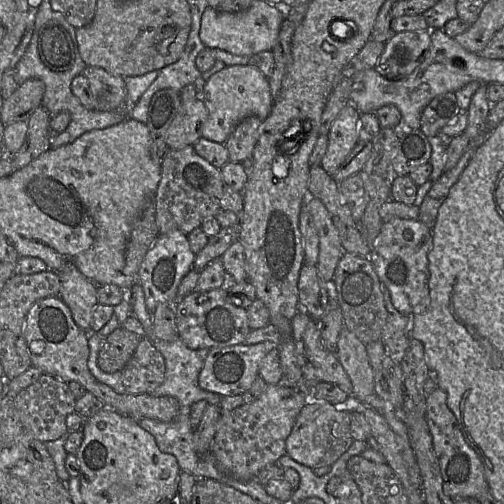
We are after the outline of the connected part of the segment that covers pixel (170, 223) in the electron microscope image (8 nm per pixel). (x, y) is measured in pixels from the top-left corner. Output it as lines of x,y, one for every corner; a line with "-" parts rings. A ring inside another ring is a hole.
193,145
179,150
168,150
160,162
161,178
150,198
157,214
159,234
178,230
188,235
199,228
203,221
214,218
220,210
223,191
220,169
200,157

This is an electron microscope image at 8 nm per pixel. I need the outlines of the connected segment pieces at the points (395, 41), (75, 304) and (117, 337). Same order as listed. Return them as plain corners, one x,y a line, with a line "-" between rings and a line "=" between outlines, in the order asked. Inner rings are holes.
430,30
394,32
383,44
383,51
372,68
395,79
410,74
422,62
431,44
=
75,266
58,272
61,288
58,297
69,307
75,323
85,332
90,330
92,313
98,304
97,285
85,278
=
124,327
115,329
101,343
97,357
99,368
106,373
122,371
142,338

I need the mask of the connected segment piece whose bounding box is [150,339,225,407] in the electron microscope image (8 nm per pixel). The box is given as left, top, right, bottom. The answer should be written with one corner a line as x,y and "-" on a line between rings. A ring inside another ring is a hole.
180,339
174,341
150,340
165,359
166,373
164,382
150,394
155,397
171,396
178,400
182,407
205,400
209,404
219,405
221,397
216,393
203,390
198,384
198,376
203,368
209,349
190,349

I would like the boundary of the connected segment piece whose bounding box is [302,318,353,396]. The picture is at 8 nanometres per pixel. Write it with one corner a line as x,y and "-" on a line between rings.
310,318
302,337
302,348
307,360
315,367
319,380
339,386
349,396
352,383
335,354
323,345
318,322

